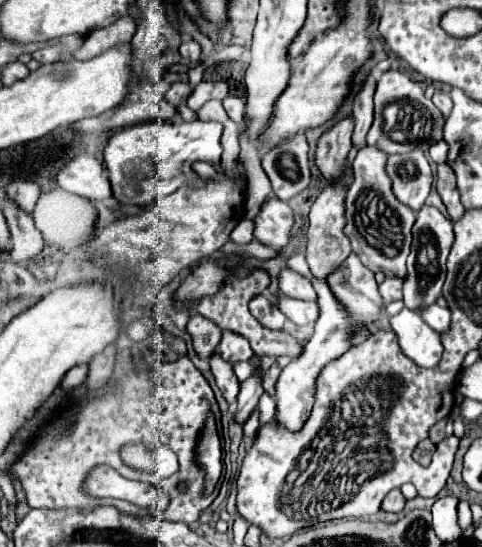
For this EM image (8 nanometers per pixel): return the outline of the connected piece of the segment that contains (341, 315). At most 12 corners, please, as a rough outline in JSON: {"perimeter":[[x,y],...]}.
{"perimeter":[[302,254],[288,260],[318,294],[304,354],[276,382],[276,420],[298,430],[320,370],[352,346],[356,324]]}

